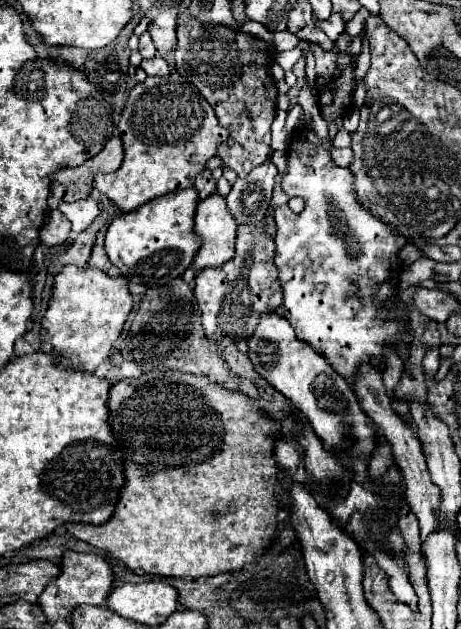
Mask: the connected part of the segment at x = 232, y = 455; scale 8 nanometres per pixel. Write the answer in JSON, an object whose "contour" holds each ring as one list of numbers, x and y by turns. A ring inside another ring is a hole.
{"contour":[[153,370,147,374,141,374,139,378,127,378,119,380,109,390,109,426,115,436,115,440,121,446,123,452,123,476,125,484,119,492,119,502,115,504,115,514,111,520,107,520,101,526,91,524,67,524,67,532,73,534,79,540,85,540,87,544,107,550,109,554,115,554,115,558,123,560,123,564,129,570,141,570,145,574,157,574,157,576,177,576,177,578,201,578,201,576,215,576,221,572,239,570,245,562,251,562,255,554,261,552,261,548,269,542,273,536,273,530,277,526,277,510,279,502,275,498,275,484,277,484,277,462,273,458,273,442,269,440,273,434,279,434,279,426,273,424,269,418,265,418,263,412,259,412,257,404,247,398,241,392,229,392,227,388,211,382,205,376,195,374,183,374,183,372,163,372]]}

